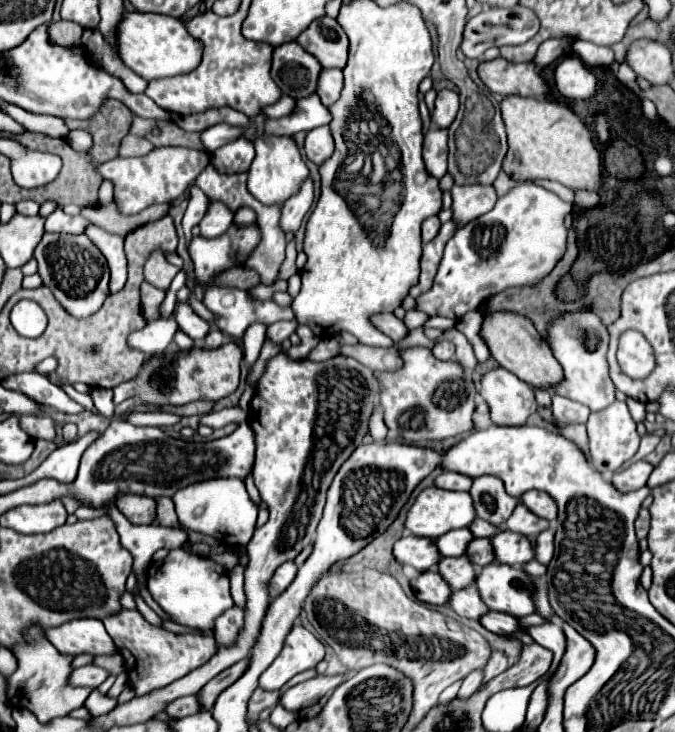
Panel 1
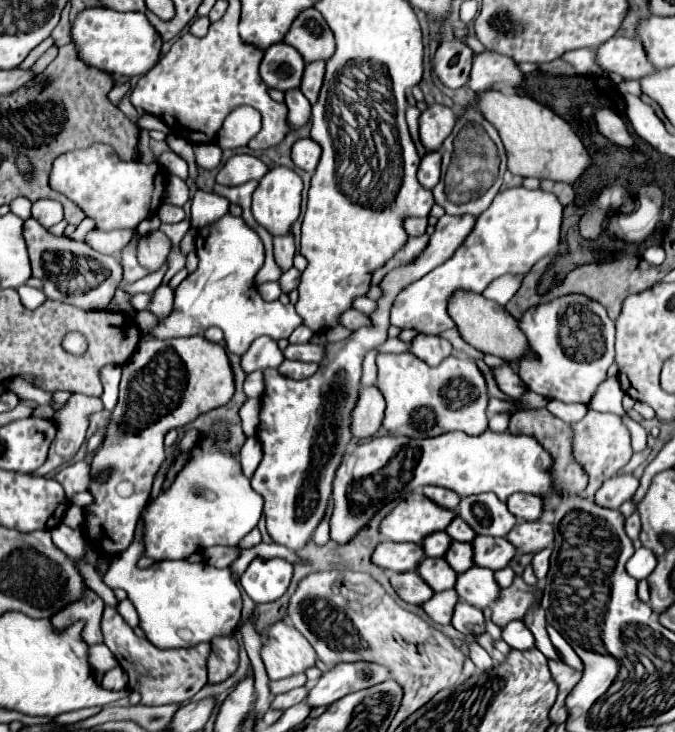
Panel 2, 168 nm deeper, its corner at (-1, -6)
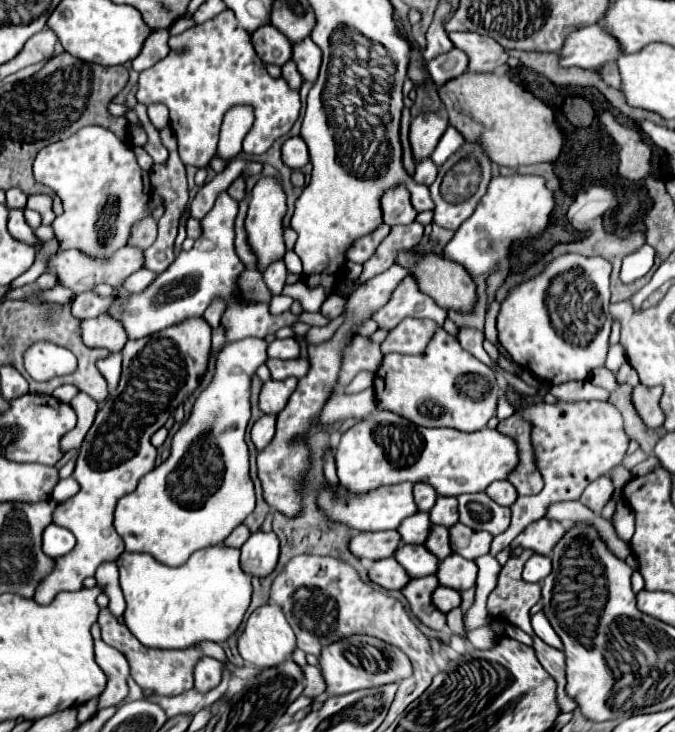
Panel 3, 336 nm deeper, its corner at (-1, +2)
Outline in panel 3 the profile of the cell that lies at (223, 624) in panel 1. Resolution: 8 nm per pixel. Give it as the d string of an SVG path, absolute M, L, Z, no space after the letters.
M201 658L195 666L195 690L197 692L209 692L213 690L223 676L223 664L213 658Z

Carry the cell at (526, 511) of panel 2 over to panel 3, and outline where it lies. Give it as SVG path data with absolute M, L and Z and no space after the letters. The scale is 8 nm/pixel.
M497 480L495 484L489 484L485 494L491 496L491 500L495 500L501 506L511 506L515 502L515 498L517 498L517 492L515 492L513 484L509 484L507 480L501 480L501 482Z

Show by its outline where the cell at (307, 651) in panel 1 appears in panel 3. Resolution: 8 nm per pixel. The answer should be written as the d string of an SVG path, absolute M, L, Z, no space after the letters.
M271 602L259 606L249 616L245 630L241 632L241 636L237 640L237 650L243 660L255 664L257 668L273 668L273 666L279 666L281 662L285 662L291 656L291 652L295 650L295 634L283 616L283 610Z

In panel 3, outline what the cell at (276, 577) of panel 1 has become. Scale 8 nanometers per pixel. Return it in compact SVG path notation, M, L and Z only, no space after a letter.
M253 532L241 546L241 568L251 576L267 576L279 558L279 540L273 532Z

